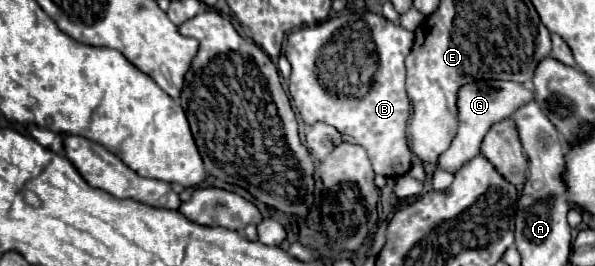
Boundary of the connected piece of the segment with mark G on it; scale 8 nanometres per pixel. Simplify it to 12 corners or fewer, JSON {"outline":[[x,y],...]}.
{"outline":[[502,80],[458,92],[458,134],[438,166],[460,170],[480,154],[490,126],[534,98]]}

